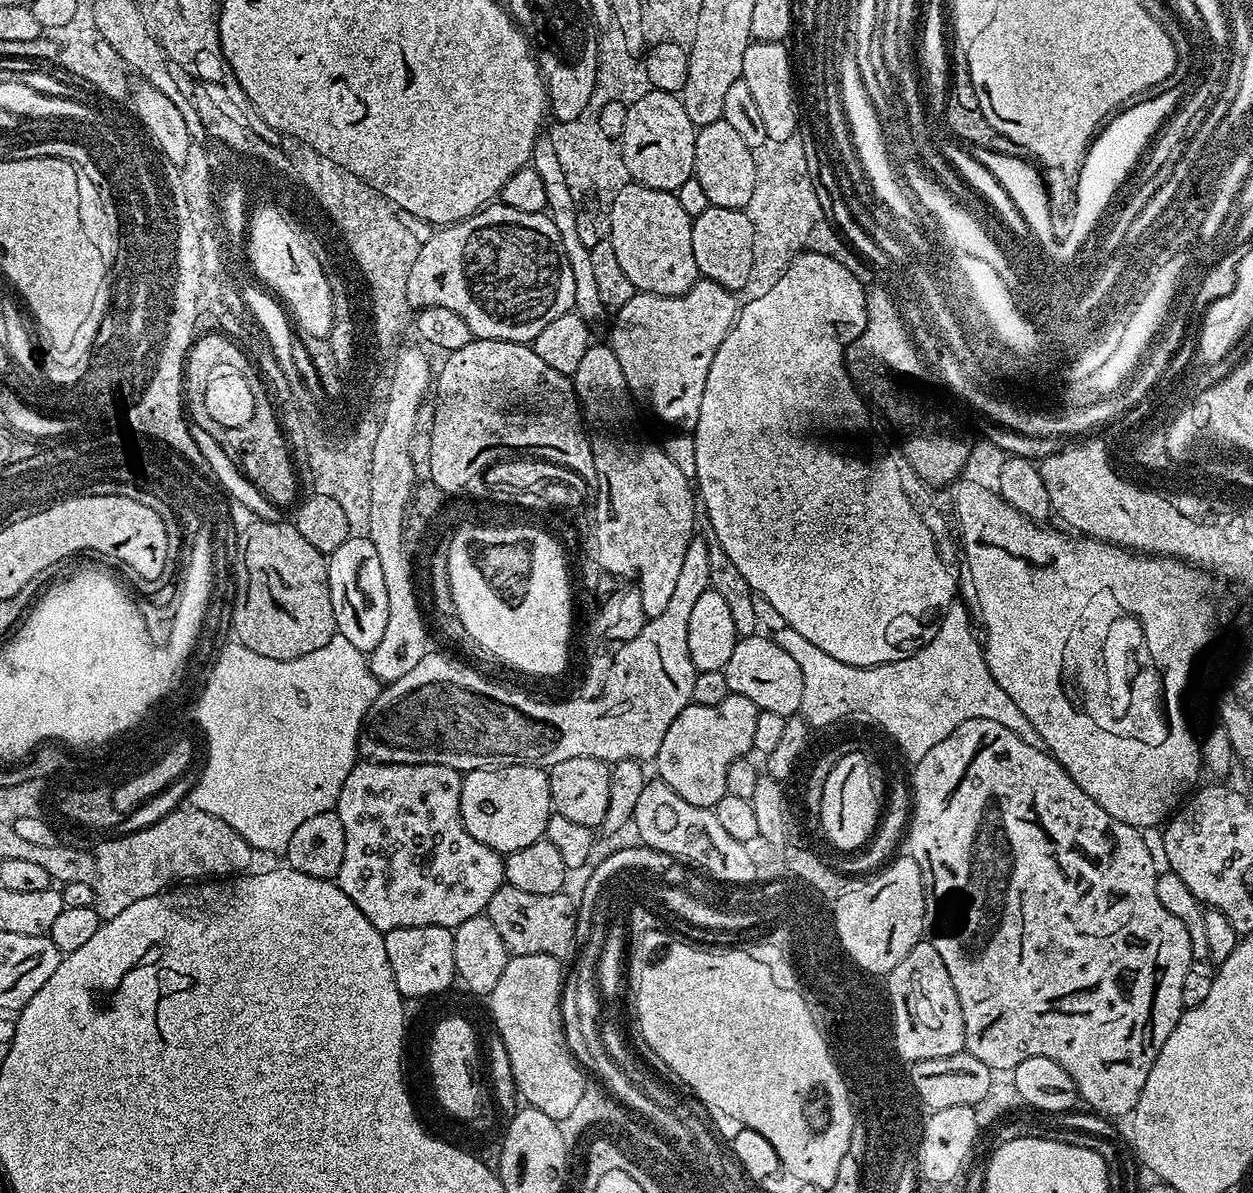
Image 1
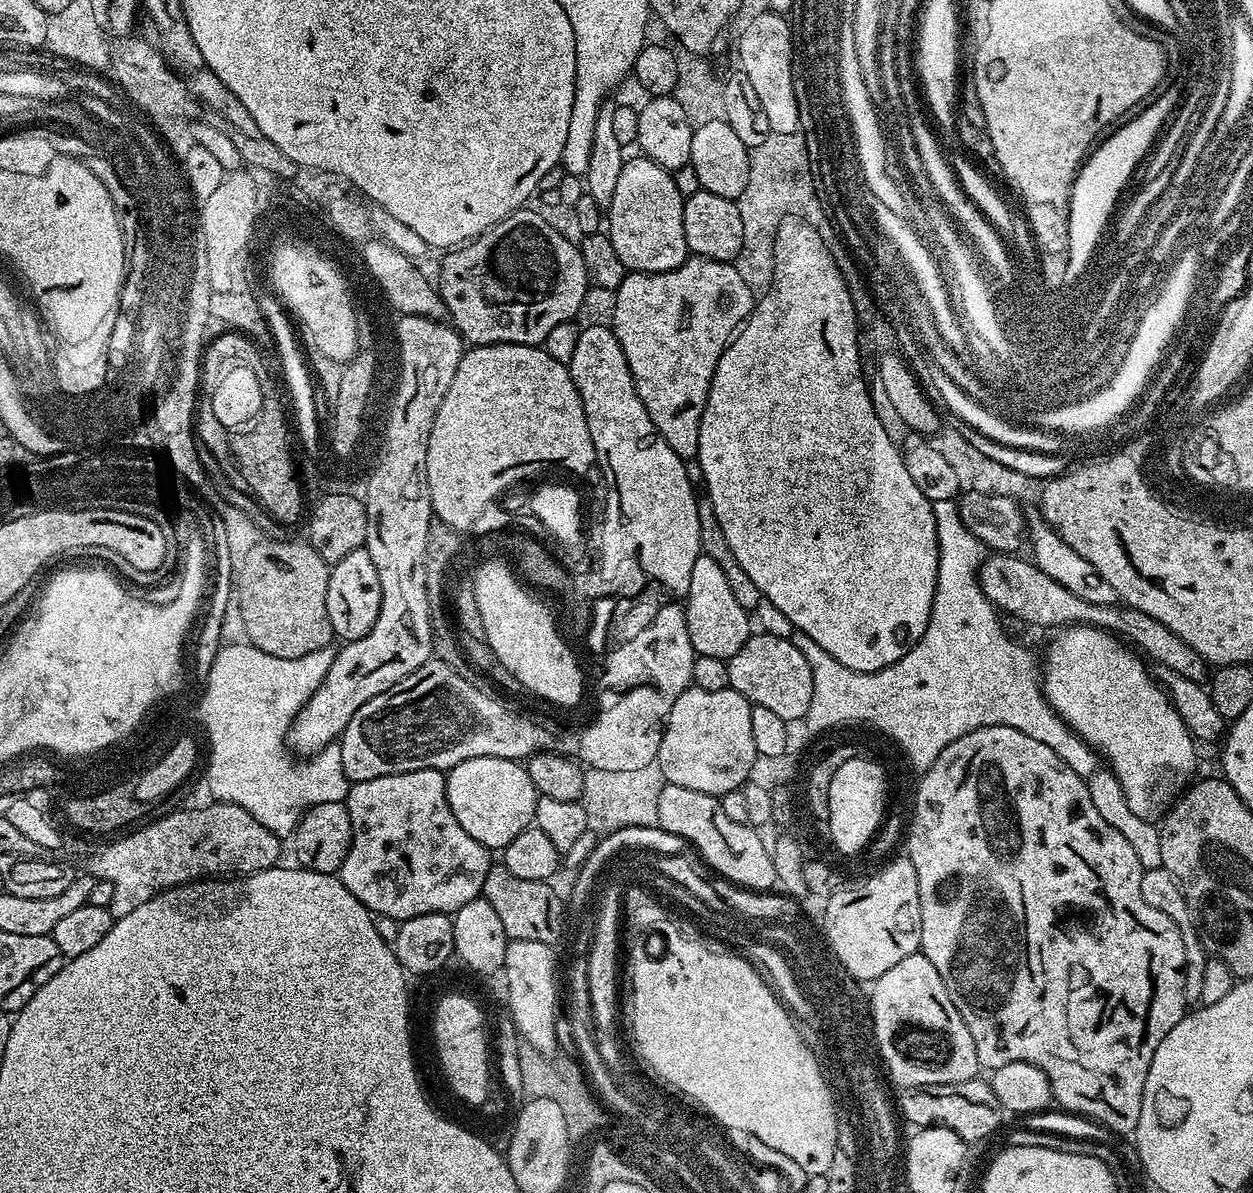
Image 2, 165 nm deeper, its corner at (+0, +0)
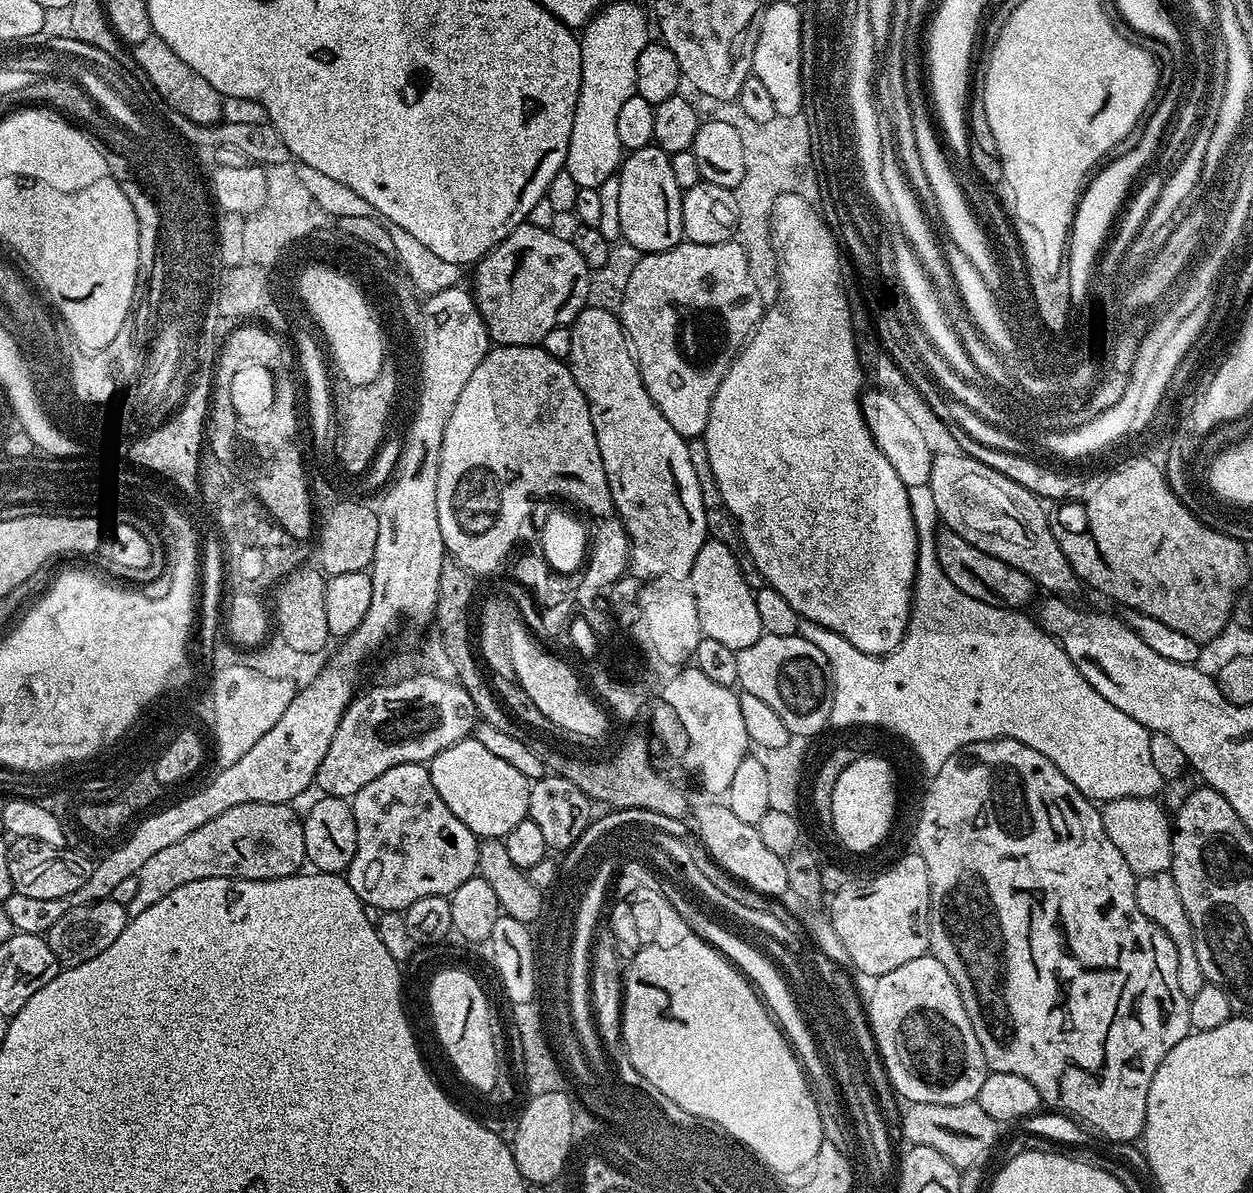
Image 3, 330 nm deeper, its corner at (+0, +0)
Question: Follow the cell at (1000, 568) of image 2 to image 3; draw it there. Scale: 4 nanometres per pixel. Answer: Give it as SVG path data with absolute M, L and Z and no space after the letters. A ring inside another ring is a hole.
M941 527L937 531L936 553L942 574L946 574L946 578L950 578L950 582L962 590L962 594L970 594L970 598L978 598L978 602L986 602L986 606L1020 610L1032 596L1032 579L1022 574L1022 570L978 550L978 546L970 546L966 538L954 534L949 528Z

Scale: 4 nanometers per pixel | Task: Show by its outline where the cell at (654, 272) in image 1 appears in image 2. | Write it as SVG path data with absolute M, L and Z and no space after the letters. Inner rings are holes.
M645 155L624 161L614 198L606 209L606 231L628 272L665 272L689 259L686 230L682 226L685 199L669 169L658 166Z

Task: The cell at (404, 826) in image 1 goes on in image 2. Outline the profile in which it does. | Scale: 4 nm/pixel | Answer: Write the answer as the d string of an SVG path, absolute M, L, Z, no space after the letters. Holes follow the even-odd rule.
M410 770L358 781L349 787L346 803L352 841L338 875L346 890L365 904L369 912L395 922L435 912L454 914L483 893L486 874L494 867L494 860L488 857L491 856L489 849L474 842L474 838L458 826L458 818L454 818L454 810L450 810L448 782L443 771Z

